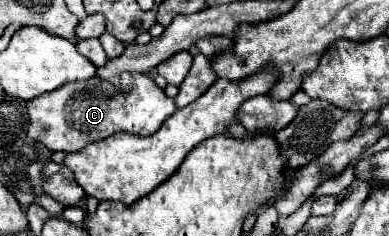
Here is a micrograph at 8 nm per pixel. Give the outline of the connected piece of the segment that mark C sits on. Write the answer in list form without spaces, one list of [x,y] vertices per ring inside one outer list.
[[[122,73],[120,89],[98,77],[74,81],[60,89],[40,95],[26,103],[28,109],[28,137],[42,143],[50,151],[74,153],[82,151],[88,143],[106,139],[114,133],[126,131],[134,135],[152,135],[176,111],[174,99],[166,97],[156,83],[144,73]]]

